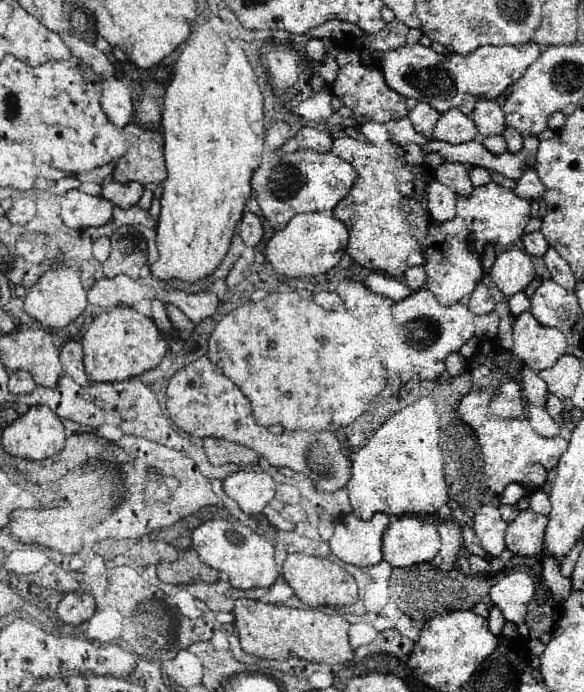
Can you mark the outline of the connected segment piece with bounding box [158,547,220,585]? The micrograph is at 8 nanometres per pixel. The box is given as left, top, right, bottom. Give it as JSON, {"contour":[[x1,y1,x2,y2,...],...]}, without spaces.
{"contour":[[192,547,188,551,182,551,180,559,174,563,168,563,168,561,158,563,158,577,164,583,172,583,172,585,188,585,198,581,214,583,220,579,220,571,204,565]]}

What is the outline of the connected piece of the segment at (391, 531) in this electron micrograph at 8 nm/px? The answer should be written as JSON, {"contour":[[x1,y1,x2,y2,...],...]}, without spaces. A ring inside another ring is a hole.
{"contour":[[414,515,392,521,384,535,384,559,394,567,432,561,440,549,440,535,432,523]]}

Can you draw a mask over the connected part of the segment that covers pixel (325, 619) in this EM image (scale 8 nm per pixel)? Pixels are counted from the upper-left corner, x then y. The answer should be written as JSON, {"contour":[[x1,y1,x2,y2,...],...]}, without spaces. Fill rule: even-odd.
{"contour":[[238,599,234,615,242,647,252,655,266,659,286,659,294,653,302,659,326,665,348,663,354,657,354,647,348,639,350,623,340,615,322,613,318,609,292,609,264,603,260,599]]}

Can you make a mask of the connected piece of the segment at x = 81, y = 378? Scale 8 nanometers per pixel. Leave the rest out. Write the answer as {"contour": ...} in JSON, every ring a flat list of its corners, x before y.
{"contour":[[70,341,62,347,62,367,64,367,66,375,70,375,78,385,82,385,82,387,92,385,92,381,84,369,84,351,82,351,80,341]]}

